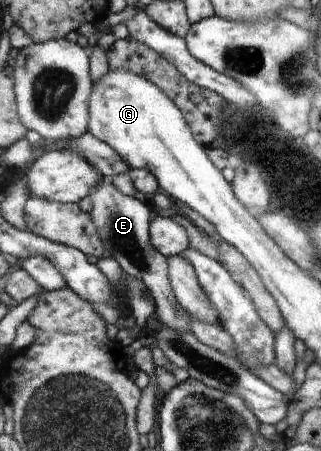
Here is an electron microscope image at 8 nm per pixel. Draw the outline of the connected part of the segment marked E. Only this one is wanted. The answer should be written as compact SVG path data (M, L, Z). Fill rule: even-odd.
M105 177L101 179L101 184L89 197L92 203L92 209L89 211L90 218L93 218L94 226L97 226L107 255L120 264L120 268L127 276L140 278L144 282L154 298L156 317L162 323L168 324L176 330L190 332L190 318L176 300L170 280L168 280L167 258L154 248L150 240L150 207L148 204L140 196L126 196L126 194L118 192L114 188L112 180Z

